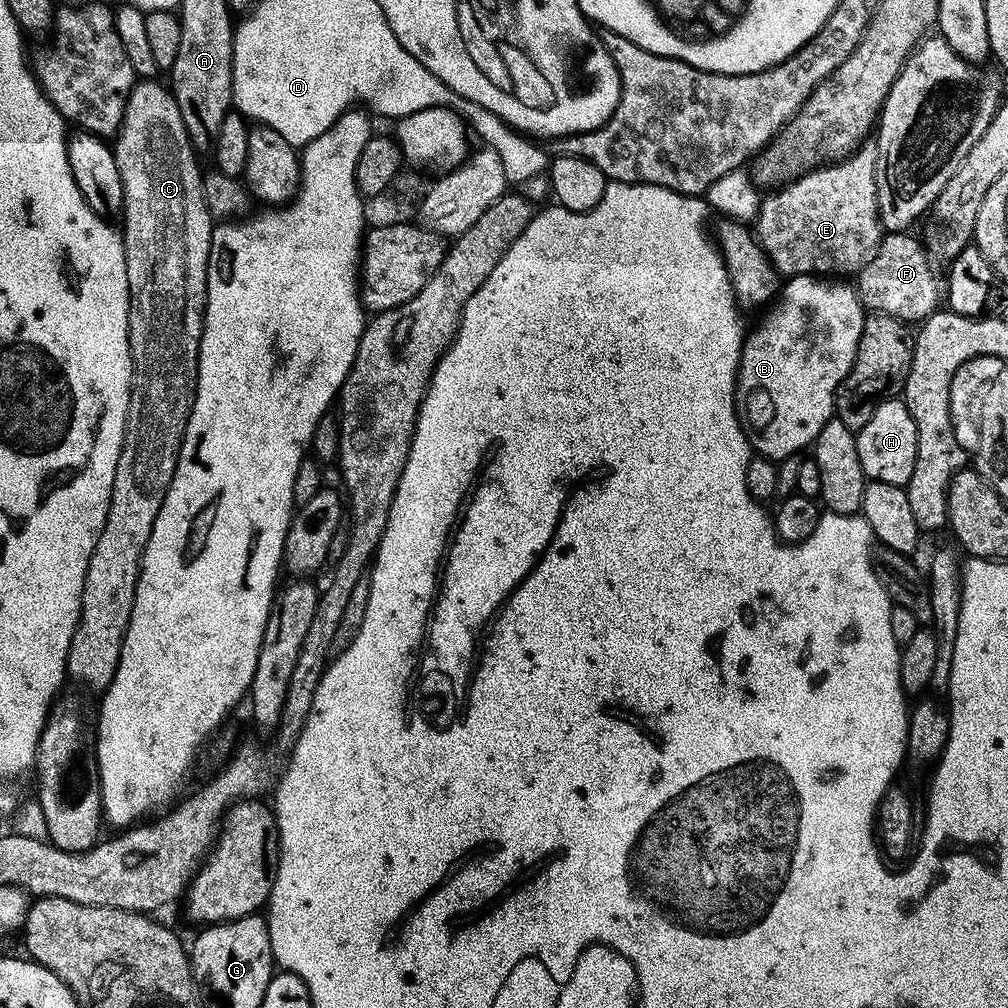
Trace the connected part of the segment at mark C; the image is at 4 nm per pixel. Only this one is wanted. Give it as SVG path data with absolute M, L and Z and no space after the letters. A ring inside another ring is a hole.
M152 78L145 79L143 82L137 83L135 87L133 87L132 91L128 94L128 101L126 102L126 106L124 107L124 121L120 123L120 130L118 135L114 140L114 151L116 153L116 161L118 162L118 174L120 175L120 181L122 182L122 190L124 191L124 211L122 213L122 221L124 220L124 228L122 227L122 239L124 241L124 257L126 258L126 274L128 275L128 284L129 284L129 346L132 351L132 372L131 372L131 387L130 391L126 396L126 415L124 418L124 445L121 450L121 457L118 458L118 466L117 472L114 474L114 484L113 484L113 494L112 501L109 504L109 514L105 520L104 531L101 533L100 537L97 538L97 544L93 548L92 557L89 559L89 568L88 573L85 576L85 586L82 590L81 596L81 616L80 621L77 624L76 633L73 634L73 640L70 642L69 648L69 656L67 663L67 675L69 677L74 678L80 684L85 684L86 687L89 688L90 691L96 692L96 694L103 693L104 689L108 687L108 683L114 678L114 674L116 673L116 667L118 666L118 662L120 661L120 651L122 650L122 646L124 645L124 635L126 634L126 630L128 629L128 623L130 622L130 618L132 617L132 603L134 602L134 598L136 597L136 583L140 581L140 561L144 558L144 551L146 550L146 546L150 542L150 534L154 530L154 522L158 518L158 510L162 506L162 502L166 498L166 494L168 493L168 487L170 486L170 482L174 478L174 470L178 466L178 454L180 453L180 447L182 446L182 442L184 441L184 431L186 430L186 426L188 425L188 419L190 418L190 414L192 413L192 403L194 402L194 398L196 397L196 367L198 366L198 354L200 353L200 335L202 334L202 330L204 329L204 302L208 295L208 255L210 254L210 246L212 245L212 230L214 227L214 217L208 213L208 207L206 206L206 202L204 201L204 181L202 179L202 171L200 172L200 164L196 159L198 159L198 153L195 148L192 147L192 139L188 136L188 131L186 130L186 126L182 122L182 114L178 110L178 102L176 99L172 97L171 91L167 87L164 88L160 84L155 84L157 81Z

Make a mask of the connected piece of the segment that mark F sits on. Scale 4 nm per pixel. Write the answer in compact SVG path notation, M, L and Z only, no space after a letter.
M905 230L881 235L880 245L855 277L856 293L868 312L890 314L905 322L923 322L941 307L941 273L940 276L936 273L927 250L911 236L912 234L911 231Z

